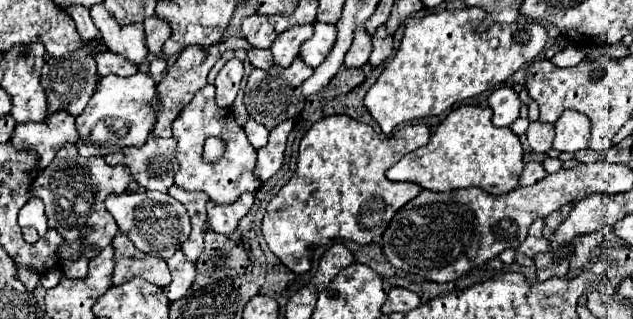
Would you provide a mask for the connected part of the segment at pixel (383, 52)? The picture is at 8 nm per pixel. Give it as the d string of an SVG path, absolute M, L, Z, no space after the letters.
M379 26L377 32L373 34L373 52L371 52L371 66L379 66L383 64L393 52L393 38L387 34L385 26Z

